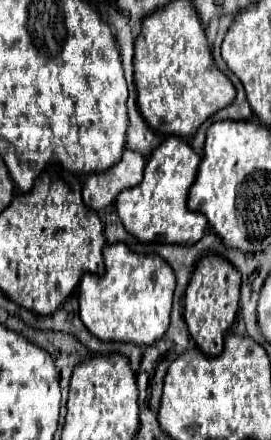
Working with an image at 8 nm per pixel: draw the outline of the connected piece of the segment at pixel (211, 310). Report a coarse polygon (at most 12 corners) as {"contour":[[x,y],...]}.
{"contour":[[225,257],[197,261],[183,317],[209,357],[239,309],[239,271]]}

